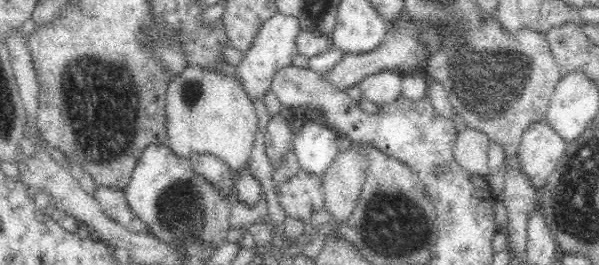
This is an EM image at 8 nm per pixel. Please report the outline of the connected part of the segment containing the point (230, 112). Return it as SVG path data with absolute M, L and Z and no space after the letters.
M186 66L180 74L171 78L165 97L165 143L176 156L188 159L196 154L210 154L235 171L247 166L258 130L258 116L252 100L235 77L207 68Z

